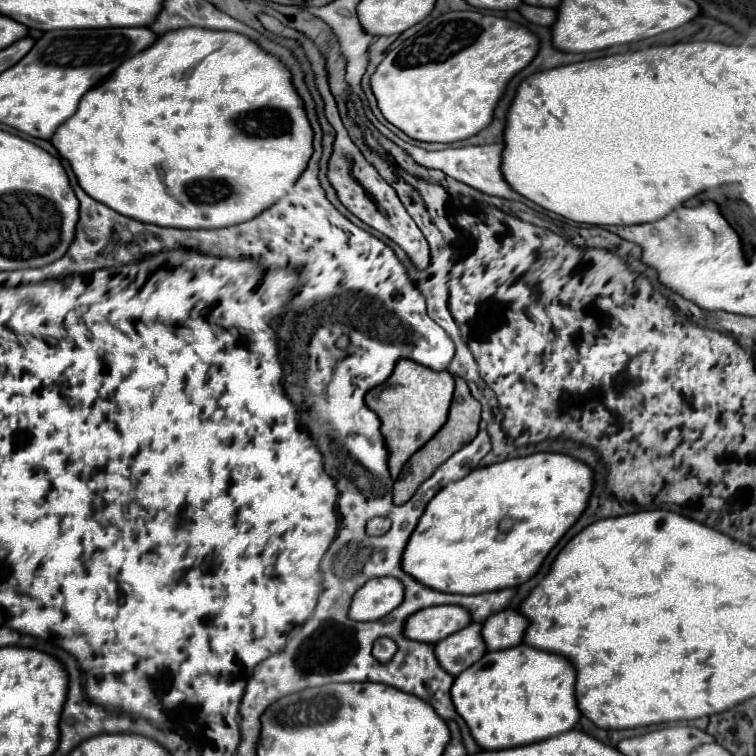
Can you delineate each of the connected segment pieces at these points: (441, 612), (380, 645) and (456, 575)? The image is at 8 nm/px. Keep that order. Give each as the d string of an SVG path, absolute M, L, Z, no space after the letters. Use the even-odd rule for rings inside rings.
M439 605L417 611L407 619L405 635L415 641L439 643L441 639L465 629L471 623L471 613L459 605Z
M381 637L381 639L377 639L375 645L373 645L373 655L375 655L375 659L379 659L381 663L383 663L383 661L389 661L389 659L395 655L395 651L397 651L397 645L395 645L395 641L389 639L389 637Z
M541 451L527 457L507 459L489 467L477 467L467 477L449 483L445 491L439 491L431 499L405 547L403 569L419 579L419 583L443 593L475 595L495 589L519 587L541 569L551 549L583 515L593 487L593 469L567 453ZM505 519L513 521L509 529L501 529L501 521Z

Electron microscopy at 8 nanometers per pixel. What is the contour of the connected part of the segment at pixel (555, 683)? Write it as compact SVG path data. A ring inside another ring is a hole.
M521 643L511 649L487 651L487 655L479 659L479 663L473 663L467 671L455 677L453 703L459 715L467 721L475 741L483 749L507 749L515 745L537 743L573 729L581 717L575 699L575 683L577 673L569 659Z

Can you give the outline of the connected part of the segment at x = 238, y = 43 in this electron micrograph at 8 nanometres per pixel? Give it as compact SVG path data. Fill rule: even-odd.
M187 27L161 35L159 43L155 43L151 51L129 59L127 63L123 63L123 67L119 67L119 71L115 71L115 75L111 75L111 79L105 79L99 87L95 87L95 91L89 91L83 97L83 103L79 103L77 115L73 115L65 123L65 127L59 127L59 131L55 131L51 143L71 163L79 185L87 191L87 195L91 195L95 201L105 203L113 211L159 227L221 229L255 219L259 213L287 195L287 191L307 169L307 163L313 155L313 129L305 111L305 103L293 85L293 75L277 55L267 53L259 47L257 41L241 33Z

